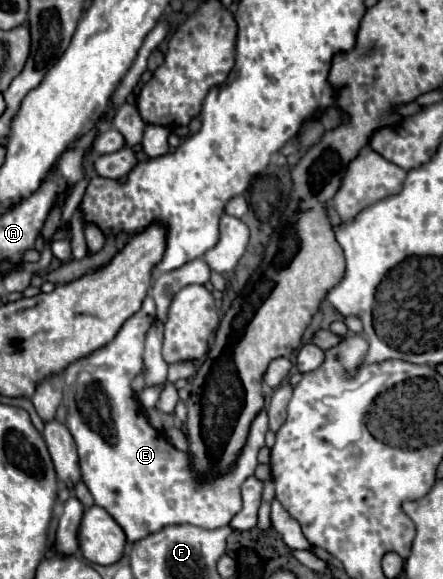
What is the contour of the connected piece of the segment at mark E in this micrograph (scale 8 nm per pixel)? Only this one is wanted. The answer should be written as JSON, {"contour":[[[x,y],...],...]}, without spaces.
{"contour":[[[147,296],[143,300],[141,310],[135,312],[121,326],[117,336],[107,346],[103,346],[103,348],[95,350],[93,354],[89,354],[87,358],[71,364],[63,372],[65,402],[69,404],[73,400],[73,404],[67,406],[65,426],[69,428],[71,436],[75,438],[75,444],[77,444],[81,480],[93,494],[95,504],[105,508],[115,518],[115,522],[123,528],[129,544],[145,538],[147,534],[155,534],[161,528],[171,526],[171,524],[193,524],[193,526],[207,528],[207,530],[227,526],[231,522],[231,518],[235,516],[235,498],[241,498],[239,488],[241,488],[243,480],[249,478],[257,468],[257,452],[259,452],[259,448],[265,446],[265,432],[267,432],[267,414],[265,414],[265,410],[261,410],[255,416],[255,420],[251,422],[247,442],[245,442],[239,458],[233,462],[233,466],[223,470],[223,474],[215,474],[215,478],[199,480],[195,468],[189,464],[189,462],[193,462],[191,454],[175,450],[171,446],[171,442],[147,422],[143,406],[139,406],[137,394],[131,390],[131,380],[143,370],[143,344],[145,344],[143,338],[145,338],[147,330],[153,326],[153,322],[155,322],[155,302],[151,296]]]}

